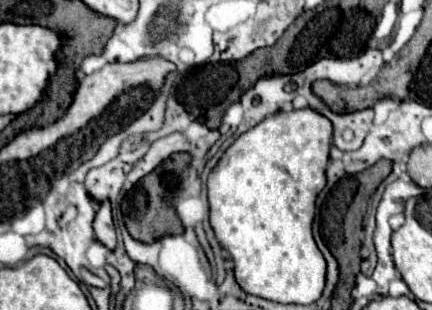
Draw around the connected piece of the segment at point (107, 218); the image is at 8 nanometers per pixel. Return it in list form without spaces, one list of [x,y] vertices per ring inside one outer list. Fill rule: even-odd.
[[[108,200],[100,202],[100,210],[96,212],[96,218],[94,218],[94,232],[96,232],[96,238],[104,246],[108,246],[110,250],[116,248],[116,232],[114,232],[112,212],[110,212],[110,202]]]

